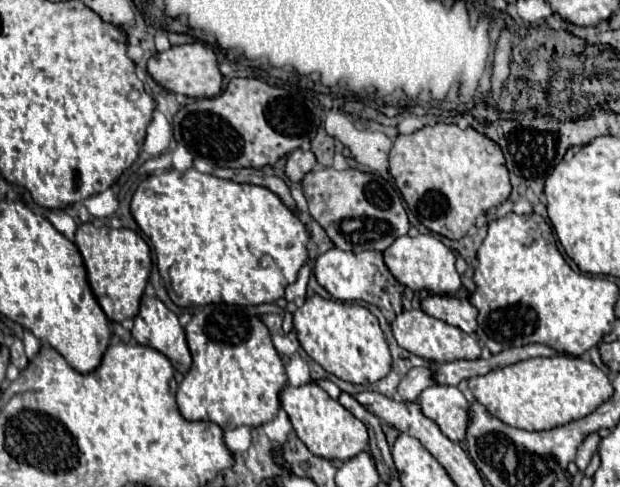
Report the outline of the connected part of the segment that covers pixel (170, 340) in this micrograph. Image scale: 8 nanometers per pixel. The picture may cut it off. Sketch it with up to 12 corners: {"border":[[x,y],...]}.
{"border":[[143,295],[131,335],[179,373],[191,367],[185,331],[161,299]]}

